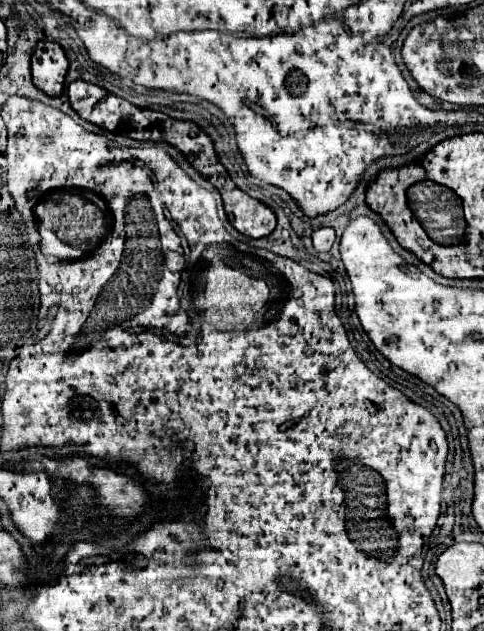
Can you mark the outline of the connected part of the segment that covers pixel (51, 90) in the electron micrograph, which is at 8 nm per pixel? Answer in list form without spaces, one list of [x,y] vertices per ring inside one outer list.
[[[49,40],[37,42],[35,52],[31,56],[31,74],[39,90],[49,96],[59,96],[63,90],[67,68],[69,62],[59,44]]]

